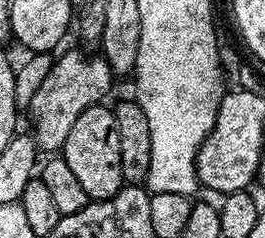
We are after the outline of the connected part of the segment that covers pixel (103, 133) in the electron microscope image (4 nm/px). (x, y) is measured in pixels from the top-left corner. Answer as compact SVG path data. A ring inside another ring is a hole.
M102 103L94 104L77 122L73 122L73 130L69 130L69 138L65 138L61 149L61 158L69 162L69 170L81 187L85 189L88 201L108 200L125 187L121 174L121 146L117 135L117 118L110 107Z

